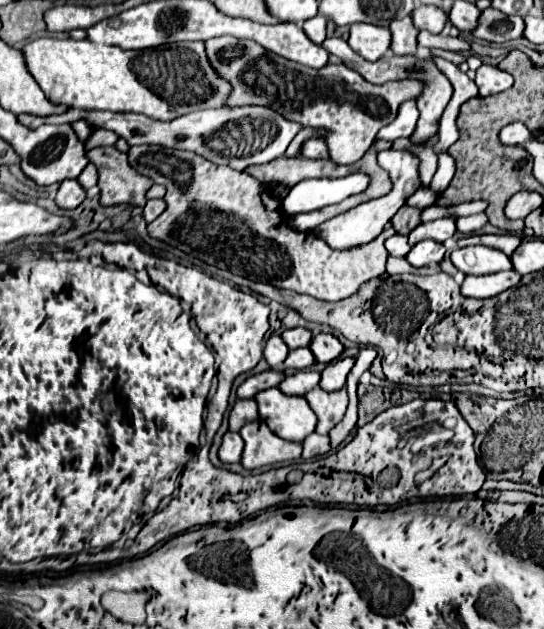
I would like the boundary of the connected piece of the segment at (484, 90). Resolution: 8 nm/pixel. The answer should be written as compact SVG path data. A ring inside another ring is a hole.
M482 65L476 73L476 85L480 89L480 97L496 95L500 91L506 91L512 85L512 75L498 67Z

